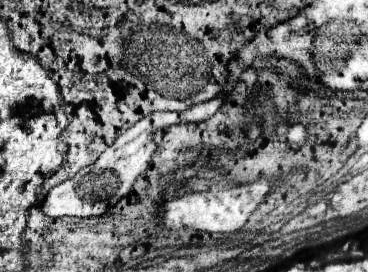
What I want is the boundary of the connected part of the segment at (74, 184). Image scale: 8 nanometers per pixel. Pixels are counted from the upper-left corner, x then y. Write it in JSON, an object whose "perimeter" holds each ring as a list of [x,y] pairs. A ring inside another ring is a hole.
{"perimeter":[[[214,101],[194,105],[180,113],[150,113],[142,117],[138,123],[134,123],[130,129],[126,129],[108,149],[88,167],[78,171],[72,179],[56,185],[44,199],[42,211],[48,217],[98,217],[104,215],[110,207],[114,207],[122,197],[128,197],[132,191],[134,181],[150,167],[150,153],[156,151],[156,143],[152,141],[152,133],[156,129],[164,129],[168,125],[176,125],[180,121],[184,123],[200,123],[214,115]]]}

